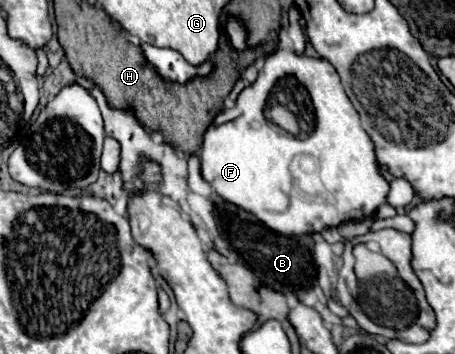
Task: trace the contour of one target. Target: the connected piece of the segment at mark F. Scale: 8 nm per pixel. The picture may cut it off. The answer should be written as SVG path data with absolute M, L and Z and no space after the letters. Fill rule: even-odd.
M278 49L276 53L268 55L264 69L258 73L258 79L242 91L240 99L252 99L252 111L246 109L240 111L240 115L236 115L230 121L212 123L204 133L204 143L200 151L200 175L204 177L206 183L214 187L214 191L222 199L252 213L272 231L288 237L320 233L326 227L338 227L346 221L362 221L366 217L372 217L376 209L382 203L386 203L390 183L380 173L380 163L376 163L372 137L362 129L360 115L356 115L356 109L352 107L332 63L328 63L326 59L314 59L314 57L298 55L294 51ZM278 83L284 83L286 105L292 105L296 121L300 125L298 135L284 131L276 123L268 123L264 117L266 101ZM302 153L312 155L314 159L320 161L322 189L316 191L316 195L308 195L294 187L290 165L294 157Z

